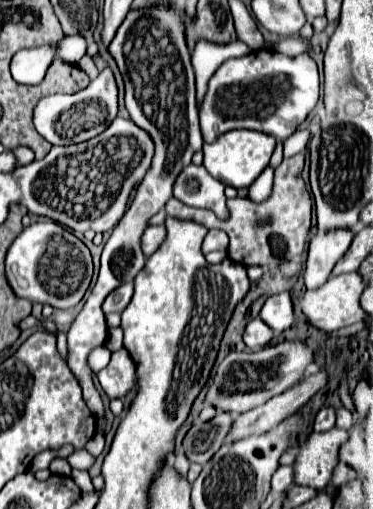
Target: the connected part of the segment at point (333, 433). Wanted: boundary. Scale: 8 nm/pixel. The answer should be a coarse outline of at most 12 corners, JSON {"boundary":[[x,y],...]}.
{"boundary":[[347,431],[309,433],[293,483],[323,491]]}

